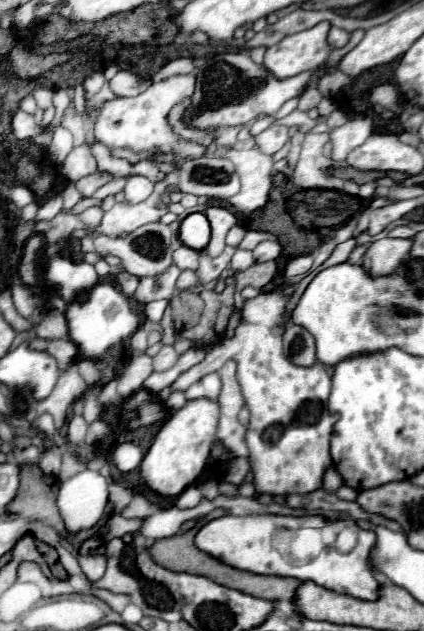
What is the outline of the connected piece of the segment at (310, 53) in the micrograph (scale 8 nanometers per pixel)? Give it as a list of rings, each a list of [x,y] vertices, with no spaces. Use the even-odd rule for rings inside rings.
[[[319,22],[313,28],[285,36],[279,44],[267,50],[263,66],[277,78],[295,76],[321,66],[333,50],[327,42],[329,30],[331,22]]]

